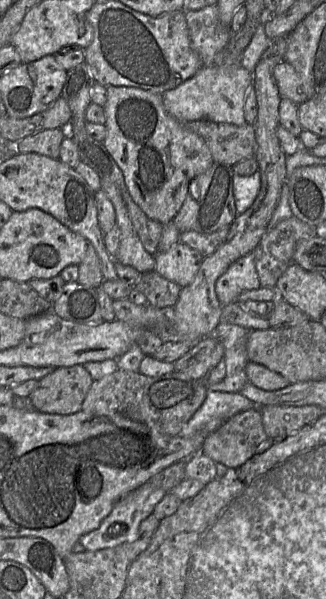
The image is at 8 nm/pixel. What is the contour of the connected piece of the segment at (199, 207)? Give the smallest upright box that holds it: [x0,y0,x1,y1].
[172,162,237,233]

